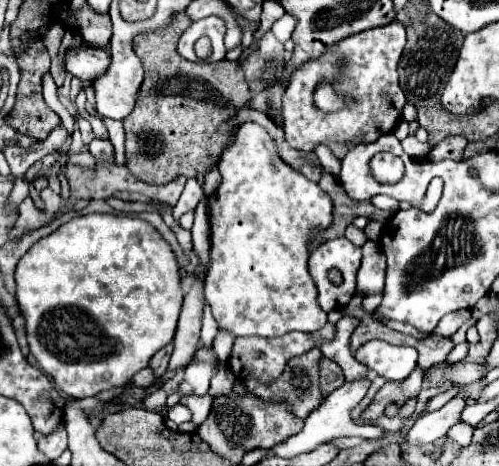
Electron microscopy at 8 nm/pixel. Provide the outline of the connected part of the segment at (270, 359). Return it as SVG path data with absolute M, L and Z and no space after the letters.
M327 323L325 329L319 329L315 335L293 331L293 333L287 333L287 335L281 335L281 337L271 337L271 339L265 339L265 337L237 337L235 345L233 345L231 361L235 357L239 359L243 379L247 379L247 377L259 377L263 383L271 383L273 379L279 377L279 373L283 371L285 363L291 357L307 353L309 349L313 349L315 343L317 343L317 339L333 339L333 325Z

